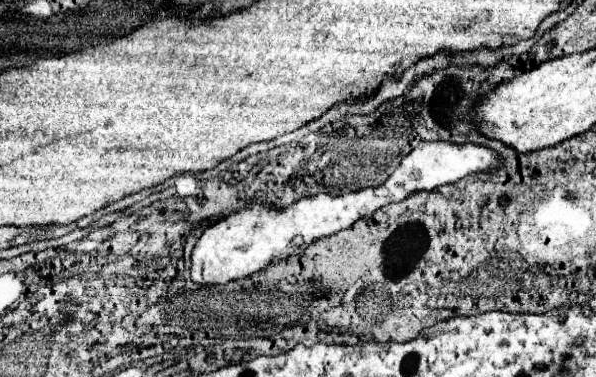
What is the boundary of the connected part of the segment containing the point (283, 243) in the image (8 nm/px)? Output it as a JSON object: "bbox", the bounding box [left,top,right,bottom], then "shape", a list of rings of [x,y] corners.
{"bbox":[191,141,497,285],"shape":[[[423,141],[407,157],[403,157],[393,175],[375,189],[359,189],[343,195],[319,193],[309,199],[299,199],[285,209],[275,209],[269,205],[247,207],[203,231],[191,253],[191,279],[199,285],[225,285],[229,281],[249,277],[257,271],[267,269],[275,261],[303,255],[311,243],[325,239],[341,229],[347,229],[359,219],[371,217],[377,209],[393,201],[403,201],[415,191],[433,191],[441,185],[457,183],[471,173],[493,171],[497,163],[497,153],[483,145]]]}

